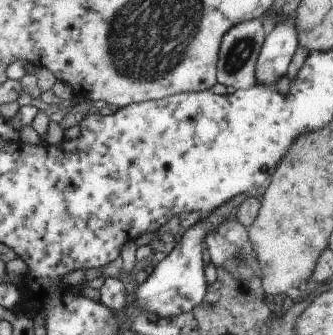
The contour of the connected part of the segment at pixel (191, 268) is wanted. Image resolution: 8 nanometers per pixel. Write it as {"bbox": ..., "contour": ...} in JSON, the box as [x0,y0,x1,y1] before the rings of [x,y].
{"bbox":[135,194,250,318],"contour":[[[238,194],[230,198],[184,230],[174,246],[170,246],[170,252],[153,267],[146,280],[137,286],[135,296],[138,301],[135,304],[163,318],[171,318],[179,316],[179,313],[192,311],[200,303],[207,288],[203,275],[202,242],[204,236],[215,230],[225,221],[225,218],[229,217],[230,211],[237,209],[248,197],[250,197],[248,194]]]}

